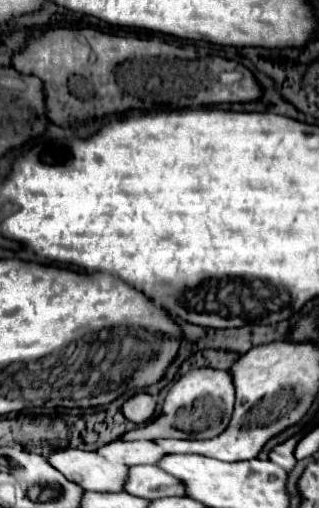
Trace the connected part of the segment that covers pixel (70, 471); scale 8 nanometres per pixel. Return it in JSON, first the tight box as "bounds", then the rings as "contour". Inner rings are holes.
{"bounds":[48,449,128,491],"contour":[[[62,449],[52,453],[48,461],[86,491],[124,491],[128,479],[128,465],[110,463],[96,451]]]}

